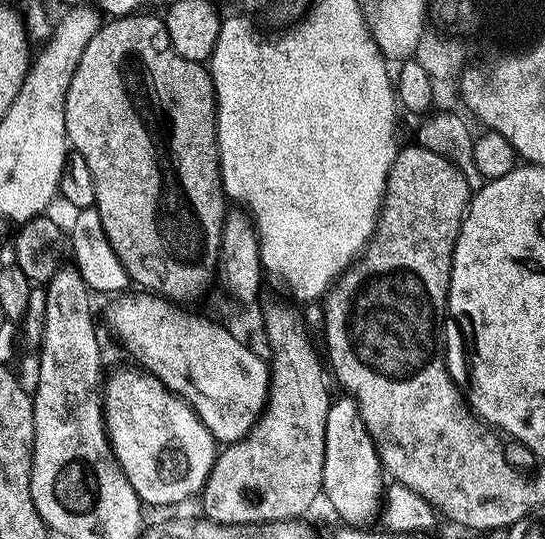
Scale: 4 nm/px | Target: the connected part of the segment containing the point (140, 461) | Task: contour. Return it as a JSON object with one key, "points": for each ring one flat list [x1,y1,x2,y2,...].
{"points":[[143,368,116,370,107,375,102,386,102,422,106,427,109,445,120,471,130,480,141,503,152,506,172,506,201,493,216,463,218,443,210,431,200,423,200,417,177,394,166,389,153,374]]}

